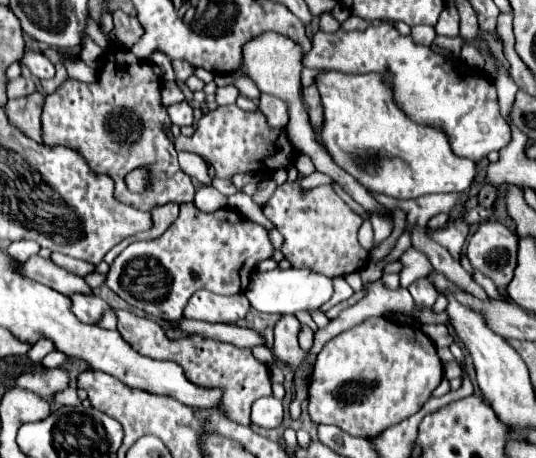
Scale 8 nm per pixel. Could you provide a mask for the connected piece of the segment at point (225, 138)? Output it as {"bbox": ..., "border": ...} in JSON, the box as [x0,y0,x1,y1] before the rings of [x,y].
{"bbox":[174,105,296,179],"border":[[[226,105],[226,107],[218,107],[216,111],[208,111],[198,121],[194,135],[192,137],[178,135],[174,139],[174,147],[176,147],[176,151],[190,151],[190,153],[204,157],[208,163],[212,163],[212,167],[216,171],[214,177],[218,177],[218,179],[232,179],[236,173],[256,171],[256,161],[260,161],[268,171],[278,169],[278,167],[288,167],[288,163],[294,161],[294,157],[296,157],[296,151],[286,135],[286,129],[270,129],[266,125],[266,117],[262,113],[250,113],[250,111],[244,111],[236,105]]]}

